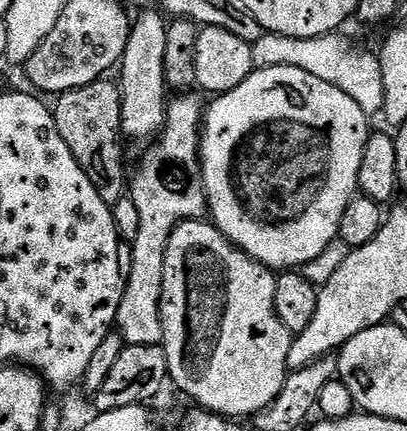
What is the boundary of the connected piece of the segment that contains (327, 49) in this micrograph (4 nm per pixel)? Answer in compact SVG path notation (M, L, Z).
M262 32L259 40L252 42L253 64L256 68L267 67L299 67L299 71L307 71L307 75L315 75L315 79L323 79L323 83L331 83L331 87L339 87L339 91L347 91L359 107L370 115L381 113L383 107L383 67L380 56L376 52L368 53L357 45L352 45L340 32L328 33L322 37L299 39L278 33Z

